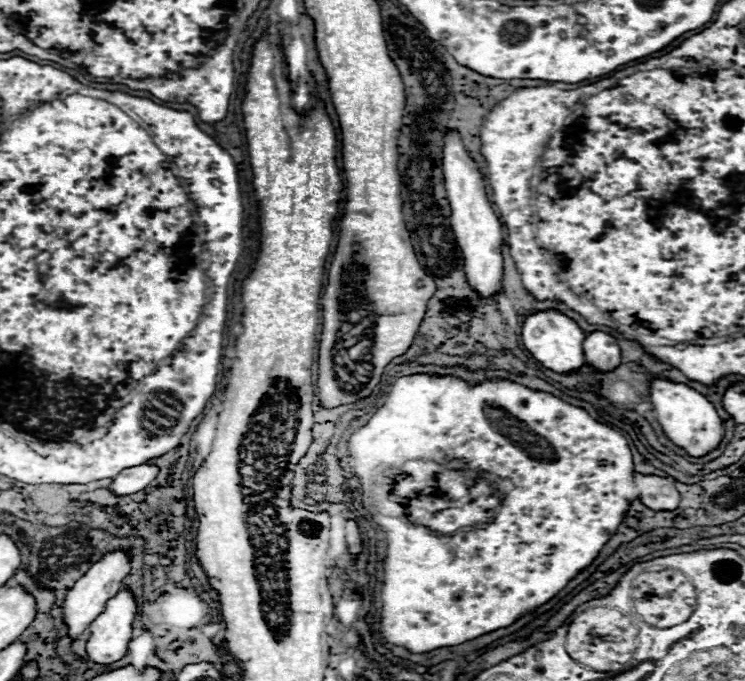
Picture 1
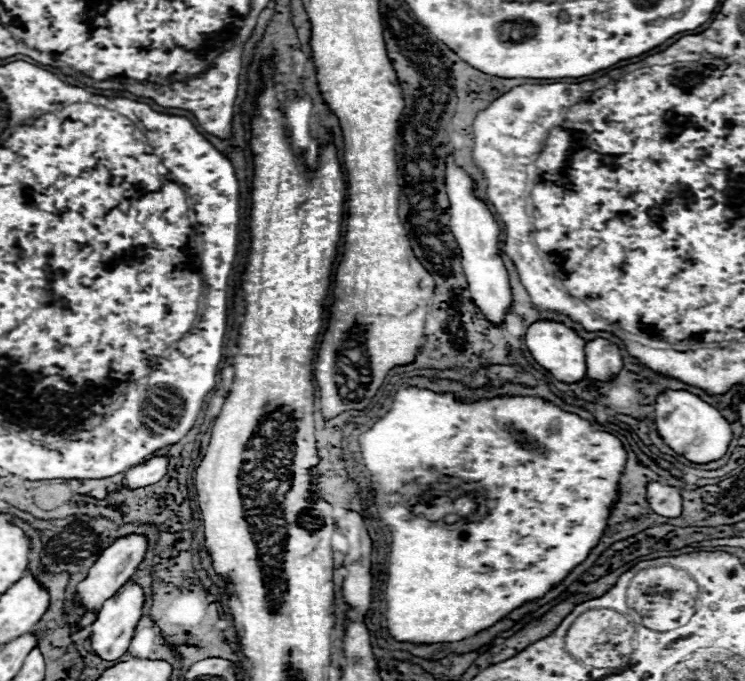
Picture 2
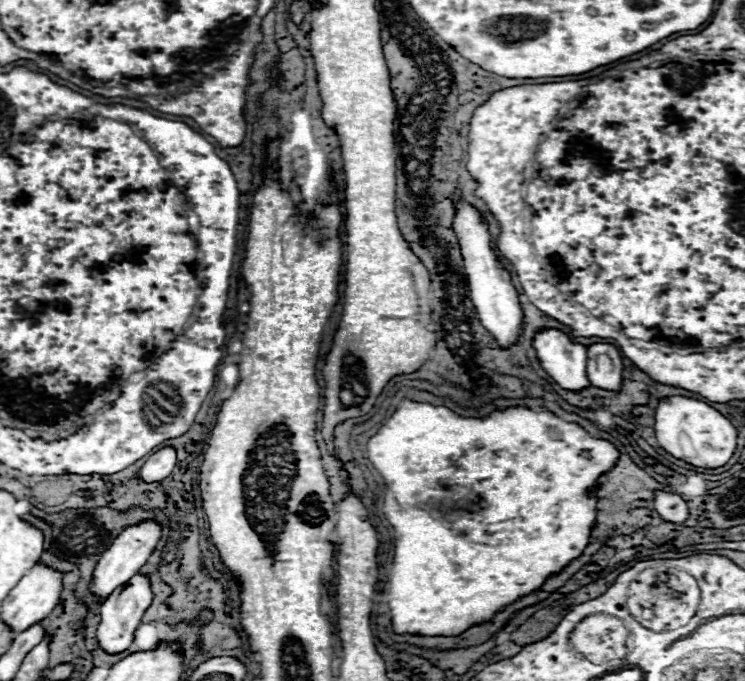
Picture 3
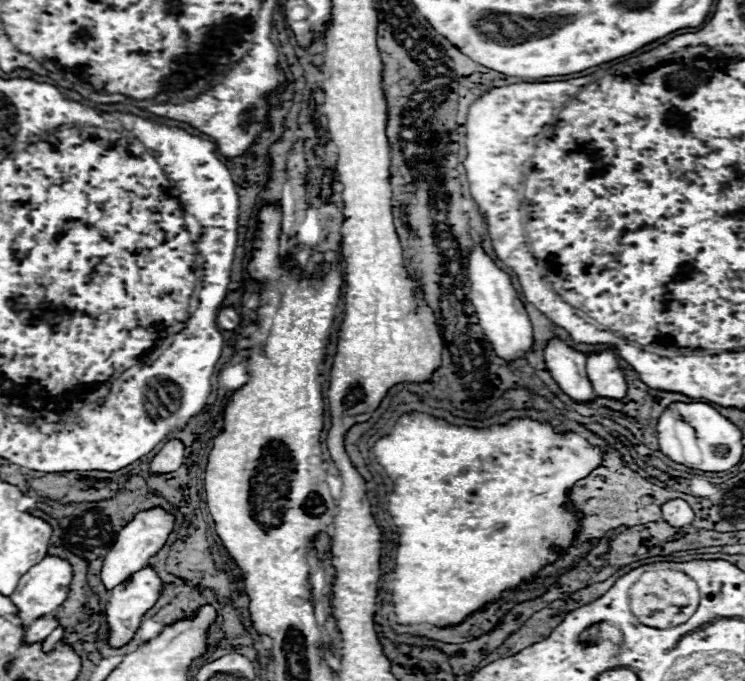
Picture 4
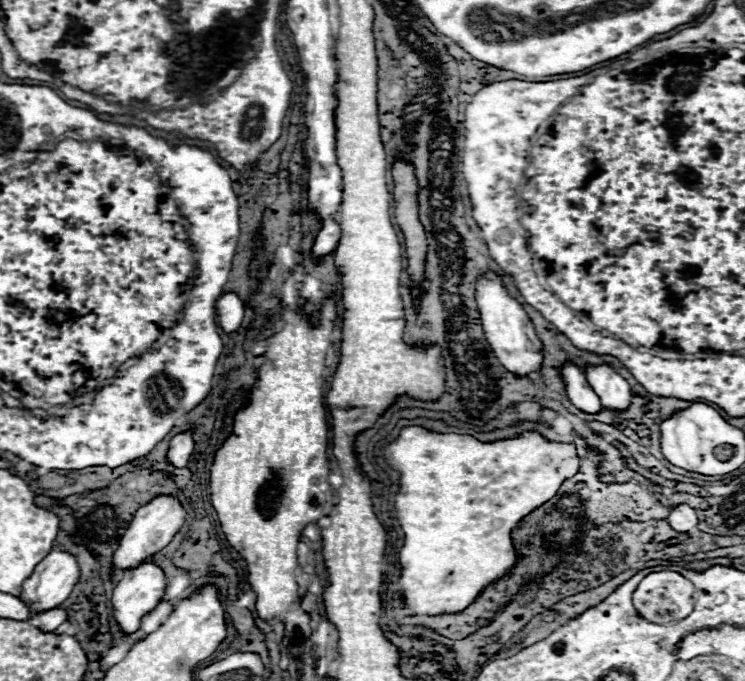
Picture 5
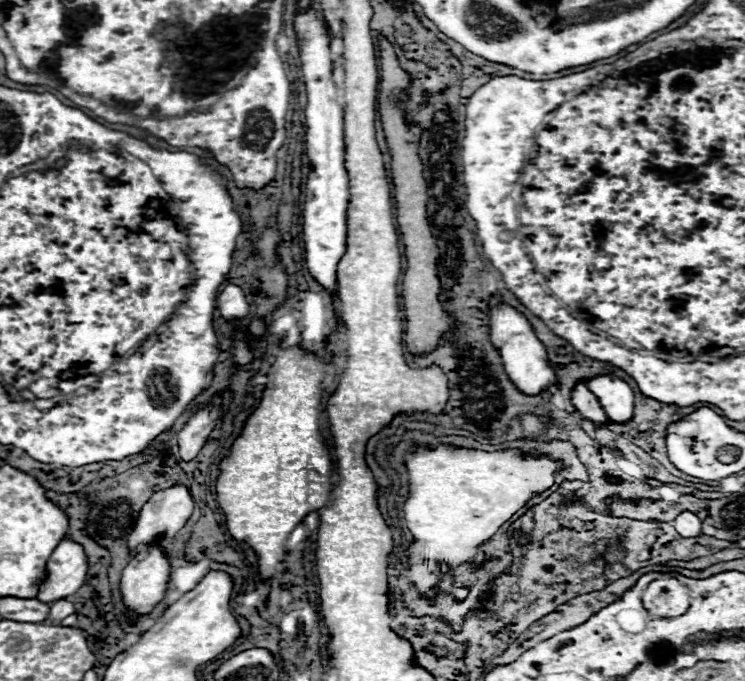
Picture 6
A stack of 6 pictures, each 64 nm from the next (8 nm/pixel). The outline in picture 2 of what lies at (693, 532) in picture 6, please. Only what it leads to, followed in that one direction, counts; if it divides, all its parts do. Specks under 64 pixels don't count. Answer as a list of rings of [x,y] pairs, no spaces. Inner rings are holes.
[[[648,482],[646,484],[646,500],[648,500],[648,506],[654,508],[656,514],[676,518],[682,512],[682,496],[670,484]]]

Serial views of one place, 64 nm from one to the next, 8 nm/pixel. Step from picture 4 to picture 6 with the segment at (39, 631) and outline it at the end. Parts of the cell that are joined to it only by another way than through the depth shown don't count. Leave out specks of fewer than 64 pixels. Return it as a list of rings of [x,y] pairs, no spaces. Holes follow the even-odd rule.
[[[64,598],[64,600],[58,600],[50,606],[50,612],[48,612],[48,618],[46,618],[46,624],[58,624],[60,620],[64,620],[66,616],[74,614],[74,606]]]

